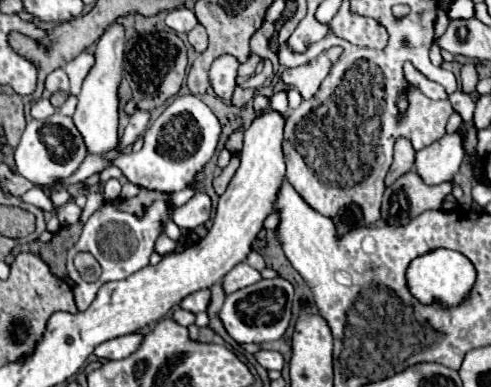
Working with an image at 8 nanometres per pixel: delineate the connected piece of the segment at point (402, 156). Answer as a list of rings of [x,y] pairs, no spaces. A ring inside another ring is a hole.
[[[398,138],[394,144],[394,162],[386,176],[386,186],[394,184],[402,174],[414,168],[414,148],[406,138]]]

